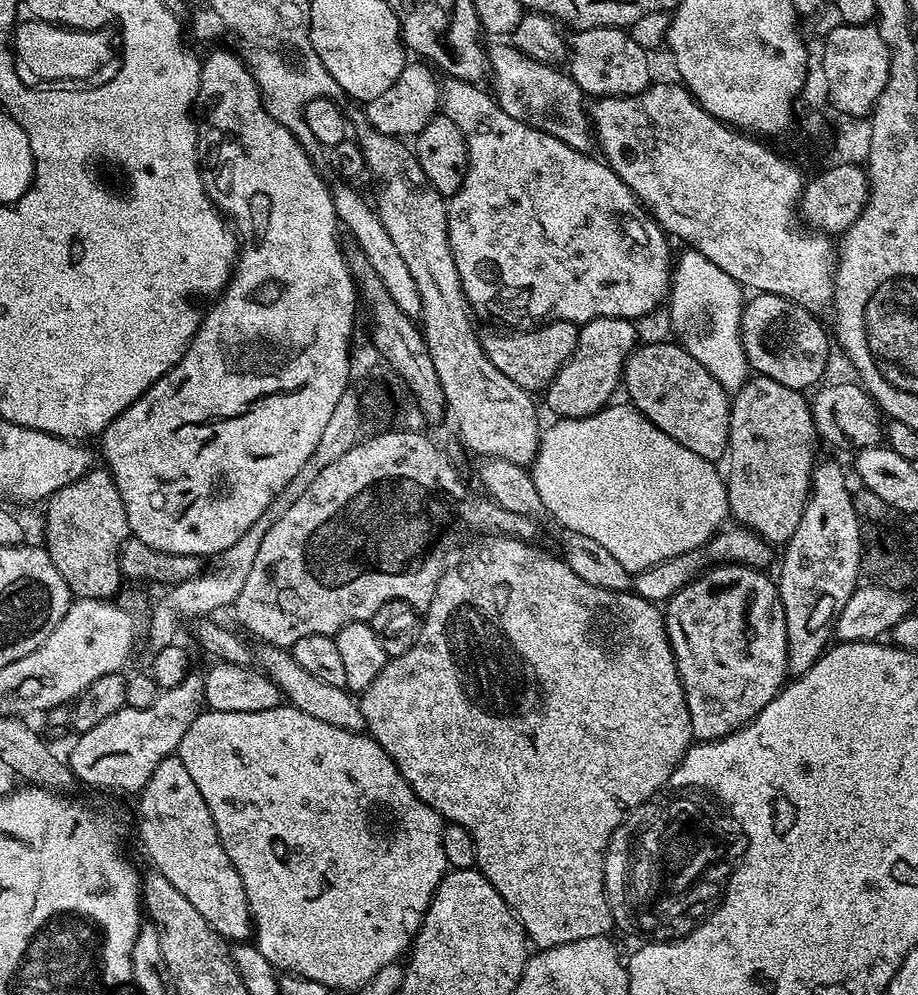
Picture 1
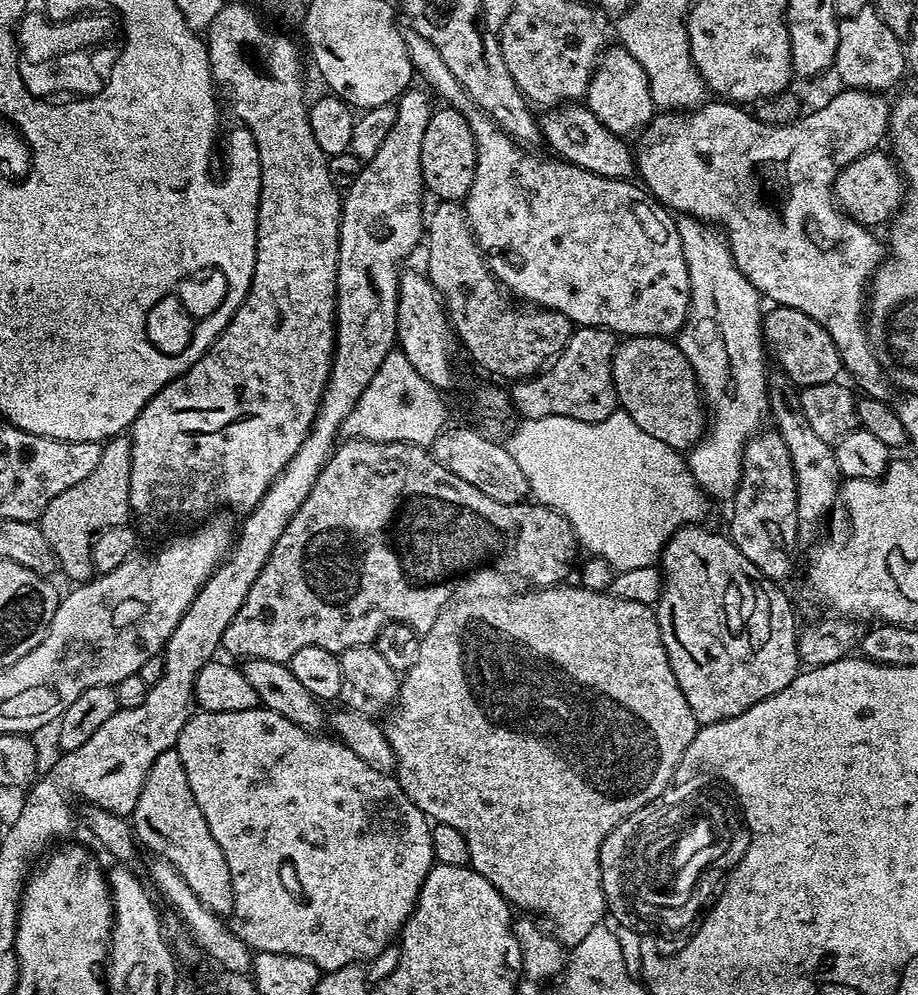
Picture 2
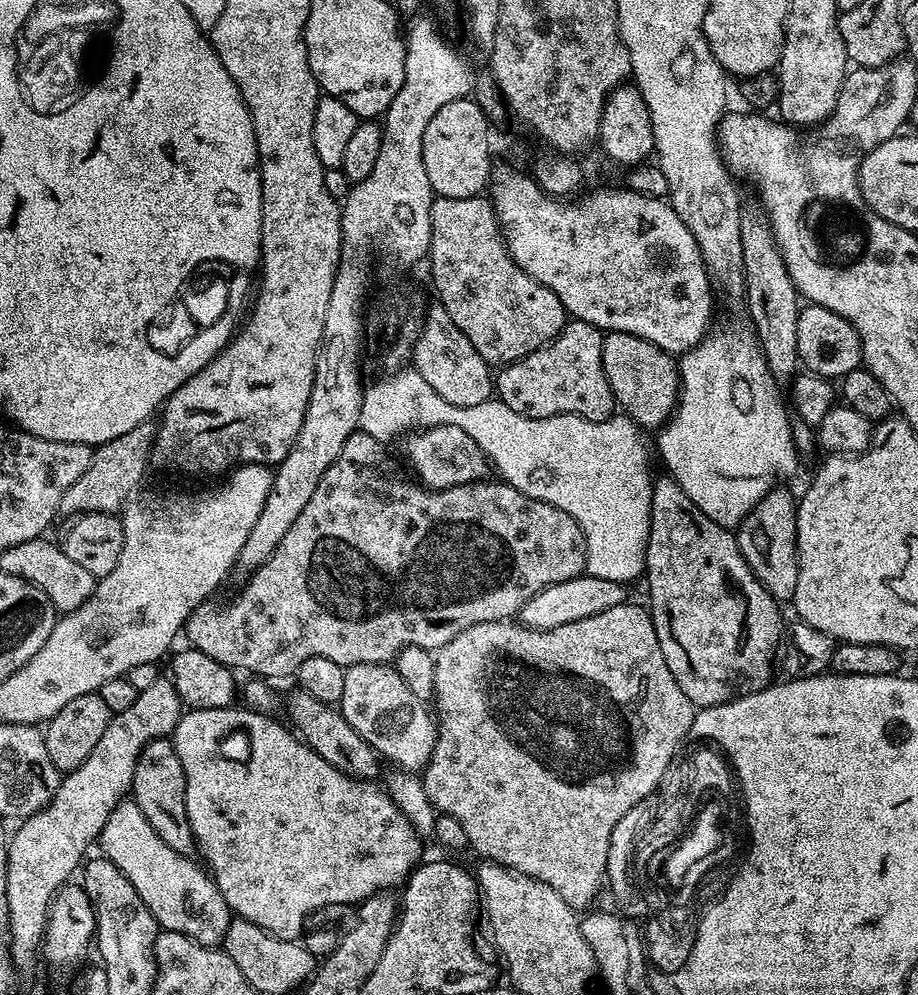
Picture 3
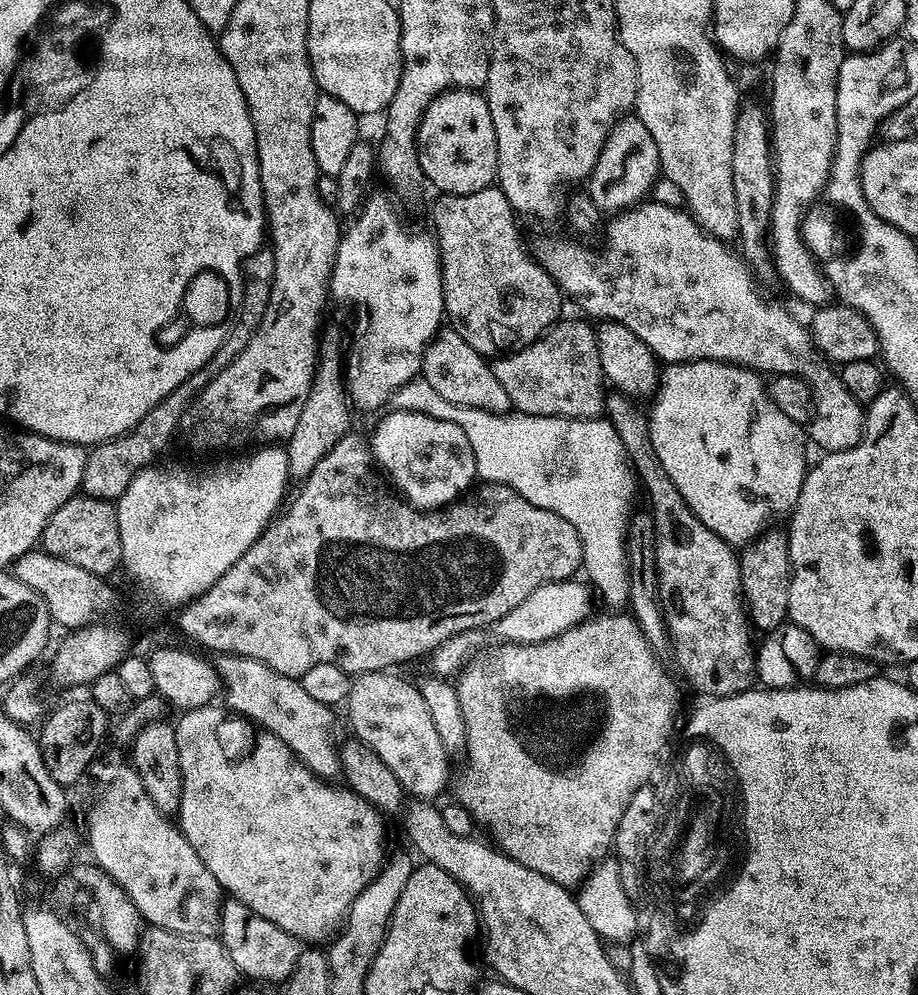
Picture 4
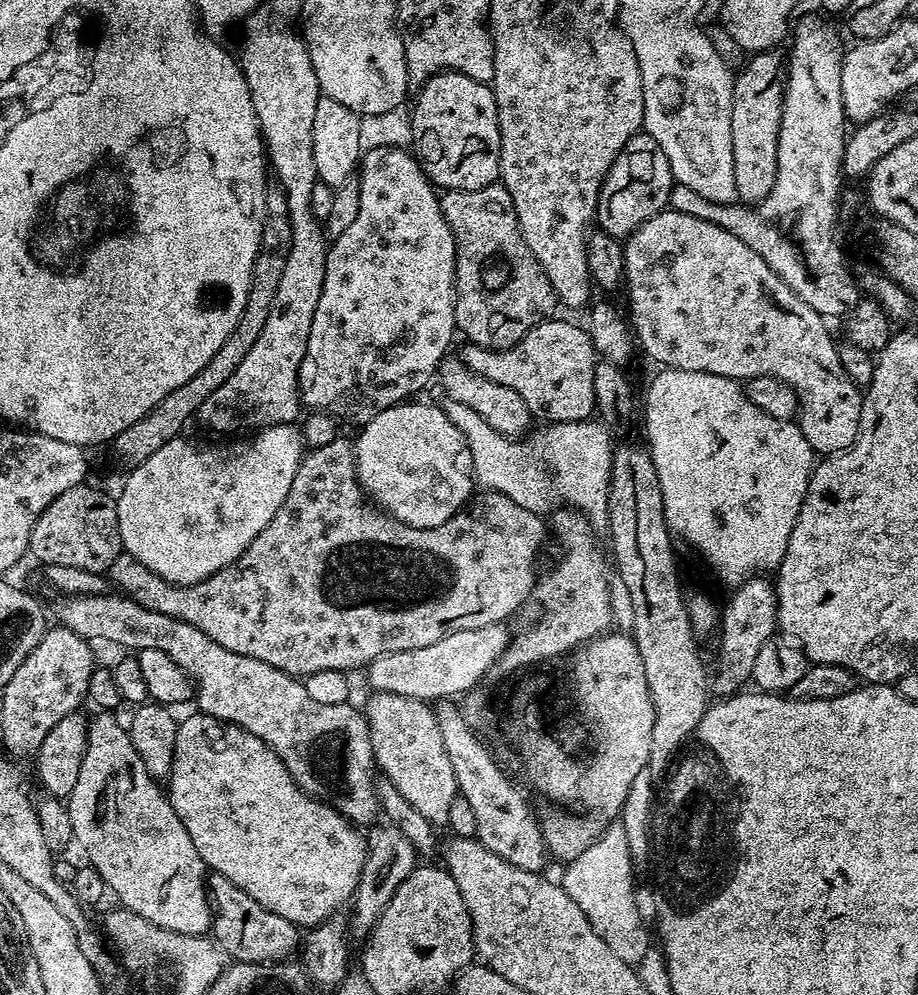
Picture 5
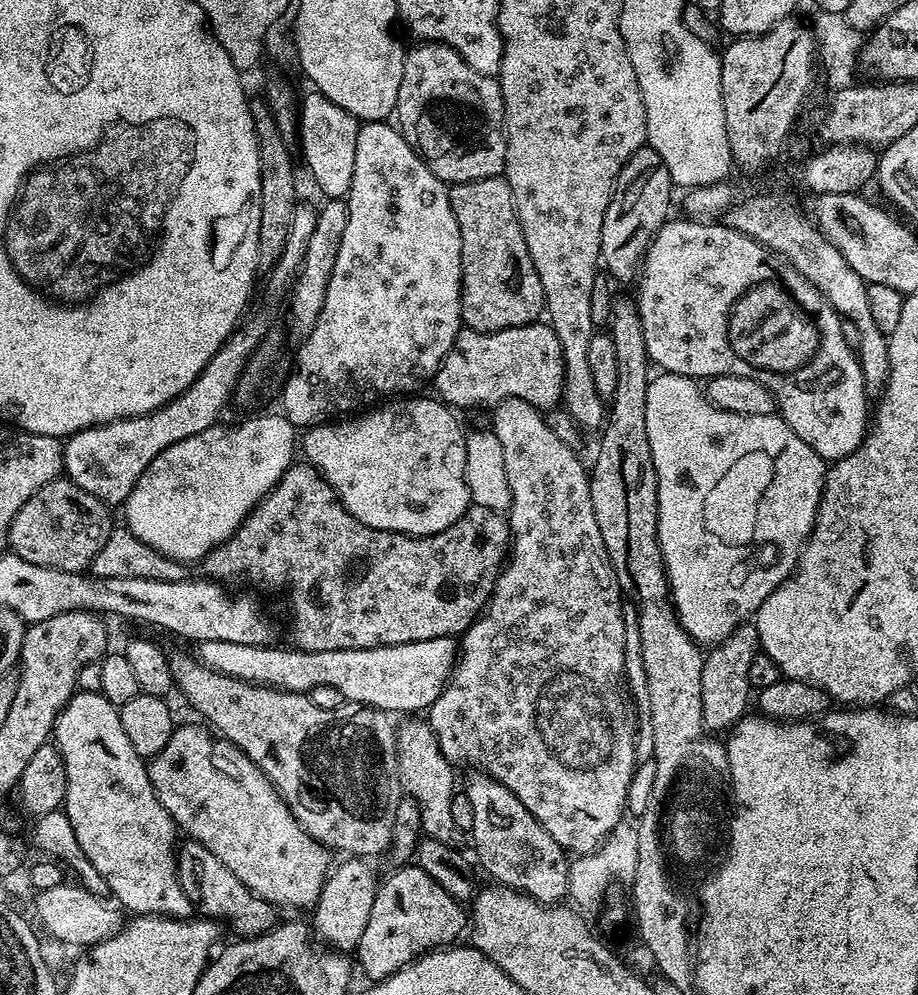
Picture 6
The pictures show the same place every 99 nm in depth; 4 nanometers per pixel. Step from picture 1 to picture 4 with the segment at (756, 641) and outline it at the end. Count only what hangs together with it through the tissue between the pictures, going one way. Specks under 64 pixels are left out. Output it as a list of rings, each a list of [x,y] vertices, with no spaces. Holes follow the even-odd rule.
[[[615,390],[609,391],[604,398],[603,415],[614,426],[614,430],[618,434],[618,438],[624,447],[624,454],[628,458],[629,465],[635,475],[644,482],[644,488],[648,491],[648,498],[650,500],[650,511],[652,513],[652,521],[656,526],[656,569],[660,578],[660,595],[661,603],[666,605],[666,619],[668,621],[668,630],[671,641],[676,644],[676,658],[680,662],[681,668],[685,674],[688,675],[688,680],[700,692],[705,692],[703,695],[708,698],[715,698],[718,696],[732,696],[735,692],[747,692],[753,687],[754,681],[757,679],[756,675],[756,653],[754,651],[754,640],[752,644],[753,629],[750,627],[750,621],[746,613],[746,605],[743,595],[740,591],[740,562],[737,553],[733,550],[731,545],[725,543],[724,540],[718,538],[716,534],[709,530],[702,521],[690,510],[690,506],[686,506],[686,502],[680,494],[678,488],[670,482],[670,476],[666,474],[666,470],[662,470],[662,462],[658,462],[658,454],[654,454],[654,446],[652,440],[649,438],[650,426],[648,425],[650,416],[647,411],[644,412],[639,408],[637,401],[633,397],[627,396],[625,392],[617,392]]]

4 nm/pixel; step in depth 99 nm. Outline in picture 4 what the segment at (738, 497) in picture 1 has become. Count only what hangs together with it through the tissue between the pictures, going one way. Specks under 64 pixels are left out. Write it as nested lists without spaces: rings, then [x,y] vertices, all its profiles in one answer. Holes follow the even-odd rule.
[[[767,531],[750,547],[739,555],[740,591],[743,595],[751,627],[767,634],[788,620],[788,603],[790,602],[790,554],[788,537],[783,531]]]

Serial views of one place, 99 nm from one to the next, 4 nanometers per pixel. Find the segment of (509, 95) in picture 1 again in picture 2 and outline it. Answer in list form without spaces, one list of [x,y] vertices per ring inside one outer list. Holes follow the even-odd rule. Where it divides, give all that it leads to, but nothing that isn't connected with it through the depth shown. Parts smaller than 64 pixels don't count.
[[[565,102],[539,117],[543,143],[553,148],[555,155],[561,160],[576,165],[582,170],[590,170],[590,174],[598,174],[611,180],[631,181],[637,175],[636,158],[631,147],[628,148],[621,137],[615,136],[594,114],[584,102]]]

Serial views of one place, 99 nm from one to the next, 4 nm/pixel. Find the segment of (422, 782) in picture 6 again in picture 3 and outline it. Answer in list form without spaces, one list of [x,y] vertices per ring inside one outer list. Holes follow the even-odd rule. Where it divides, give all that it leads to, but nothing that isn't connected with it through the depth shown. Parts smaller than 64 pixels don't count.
[[[355,664],[345,668],[344,673],[346,679],[338,707],[346,722],[366,738],[377,756],[387,763],[389,760],[389,765],[419,773],[428,765],[436,745],[438,724],[429,705],[419,700],[414,690],[402,682],[395,667],[388,664]]]

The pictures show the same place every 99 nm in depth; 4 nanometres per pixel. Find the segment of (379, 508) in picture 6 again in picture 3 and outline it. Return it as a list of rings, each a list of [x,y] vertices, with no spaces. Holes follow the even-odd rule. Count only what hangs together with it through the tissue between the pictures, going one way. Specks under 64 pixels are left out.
[[[458,426],[422,428],[413,431],[404,442],[404,452],[408,455],[407,467],[425,488],[453,488],[459,484],[480,482],[490,472],[490,465],[474,438],[470,438],[466,430],[458,430]]]

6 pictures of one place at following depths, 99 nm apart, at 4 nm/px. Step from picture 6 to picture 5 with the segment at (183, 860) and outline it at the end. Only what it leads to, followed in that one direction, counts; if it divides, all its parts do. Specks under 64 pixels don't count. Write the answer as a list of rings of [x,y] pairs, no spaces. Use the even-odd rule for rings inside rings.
[[[211,873],[206,883],[210,893],[212,913],[211,935],[228,951],[233,961],[242,964],[274,964],[289,959],[292,951],[297,951],[302,940],[302,932],[297,925],[286,922],[279,914],[266,910],[266,906],[258,906],[246,890],[238,890],[230,878],[222,878],[222,874]]]

